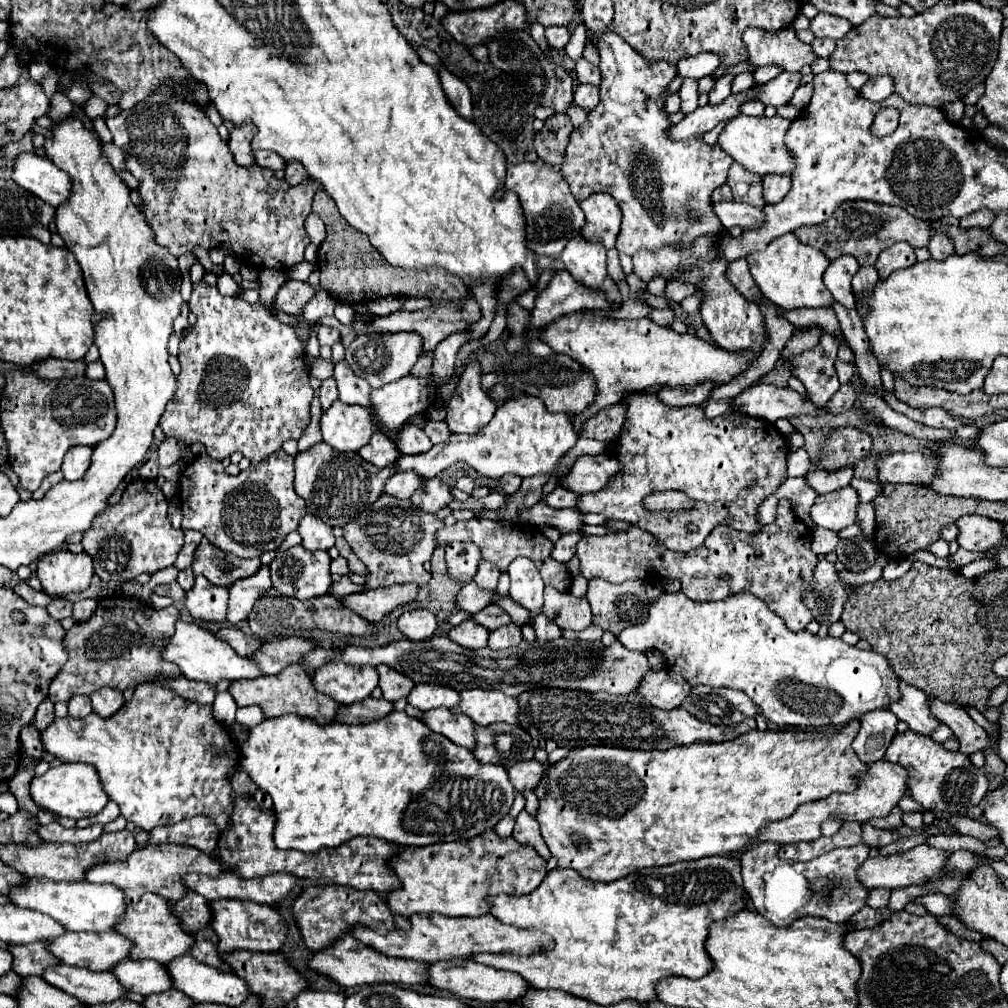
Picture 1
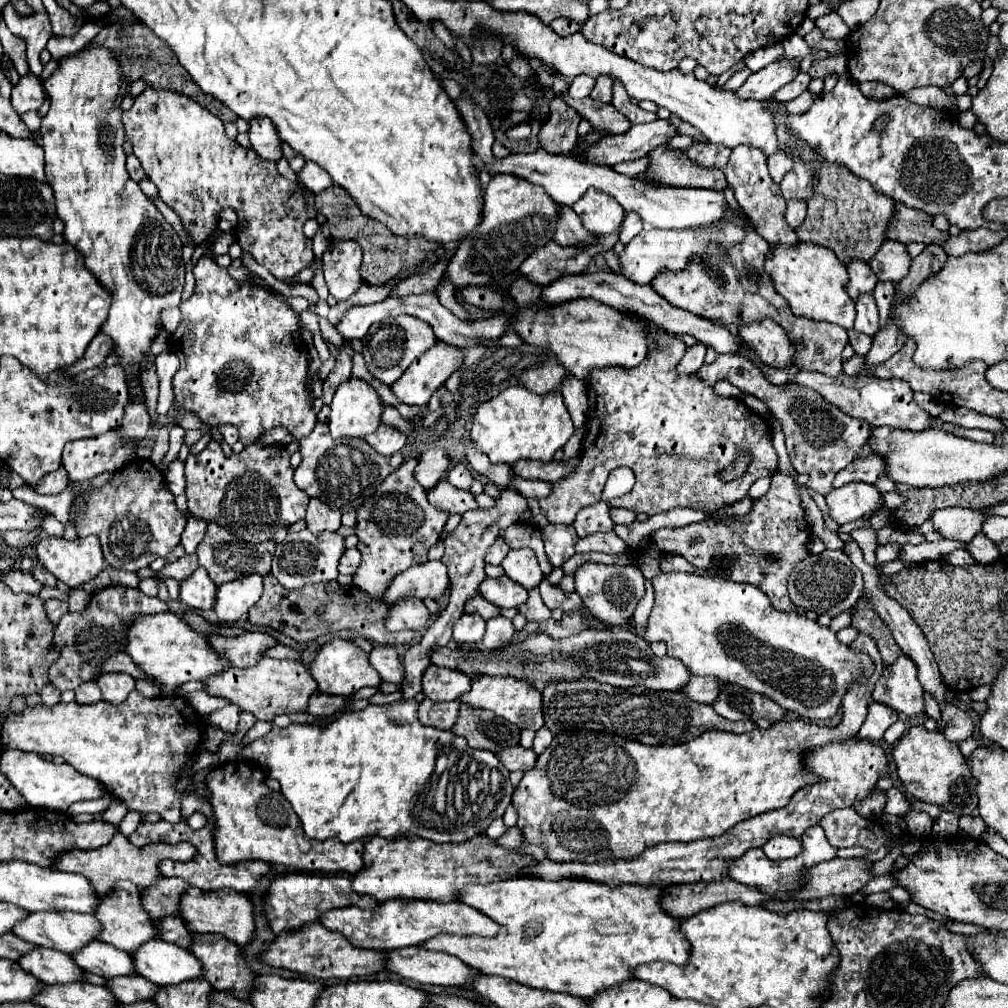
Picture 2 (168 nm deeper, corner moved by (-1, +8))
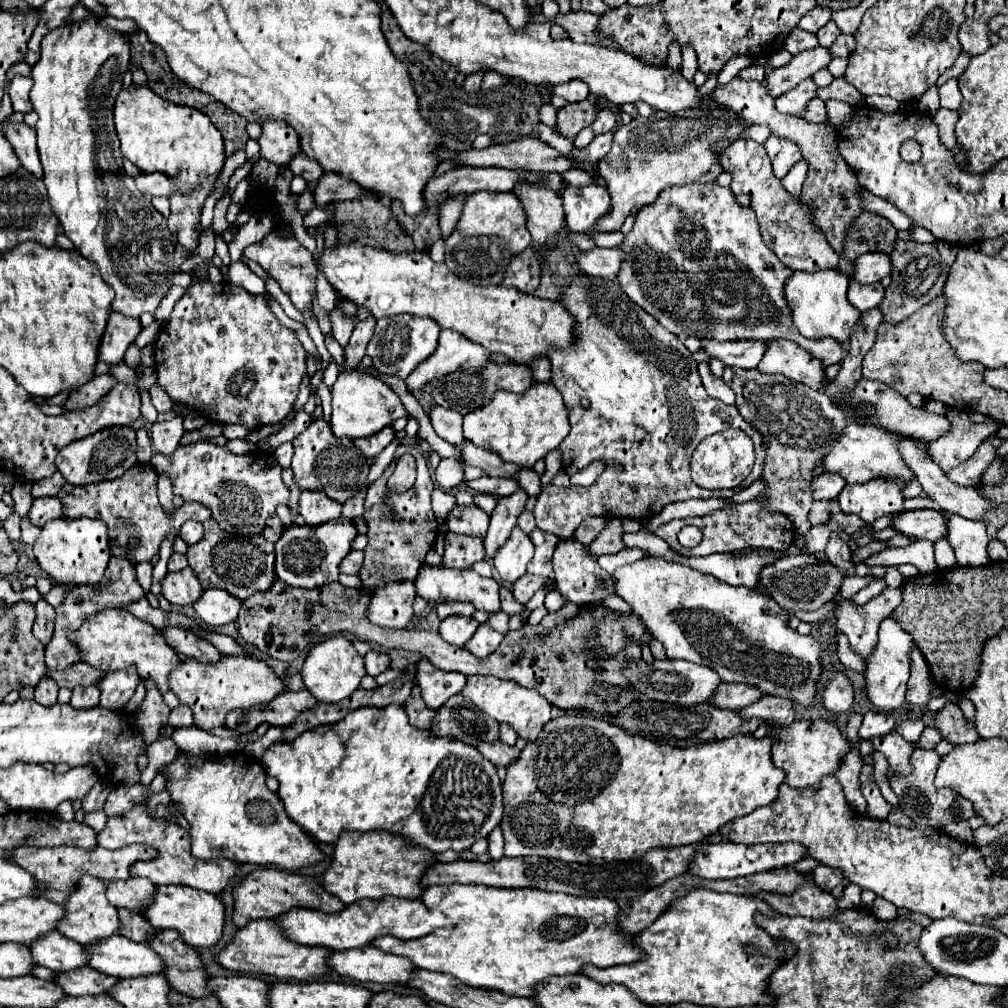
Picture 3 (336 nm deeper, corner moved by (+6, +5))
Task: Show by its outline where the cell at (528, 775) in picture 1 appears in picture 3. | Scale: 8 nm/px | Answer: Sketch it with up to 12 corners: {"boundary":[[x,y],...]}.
{"boundary":[[479,743],[477,751],[495,767],[509,767],[519,749],[507,743]]}

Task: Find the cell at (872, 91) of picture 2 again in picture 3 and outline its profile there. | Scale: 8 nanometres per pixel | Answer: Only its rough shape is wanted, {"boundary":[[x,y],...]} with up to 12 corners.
{"boundary":[[881,95],[865,97],[869,107],[883,113],[895,113],[901,103]]}

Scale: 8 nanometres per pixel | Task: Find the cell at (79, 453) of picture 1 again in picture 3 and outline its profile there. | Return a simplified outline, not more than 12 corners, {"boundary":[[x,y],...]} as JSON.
{"boundary":[[109,427],[55,459],[69,485],[115,479],[135,463],[135,431]]}

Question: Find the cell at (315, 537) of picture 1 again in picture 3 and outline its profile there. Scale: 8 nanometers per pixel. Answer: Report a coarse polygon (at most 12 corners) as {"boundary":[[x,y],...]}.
{"boundary":[[303,491],[299,515],[307,527],[339,519],[341,505],[325,495]]}

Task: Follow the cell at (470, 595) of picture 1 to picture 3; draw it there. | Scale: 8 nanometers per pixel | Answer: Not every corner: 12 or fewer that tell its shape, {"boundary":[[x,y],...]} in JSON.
{"boundary":[[523,575],[511,583],[519,603],[527,603],[547,581],[537,575]]}

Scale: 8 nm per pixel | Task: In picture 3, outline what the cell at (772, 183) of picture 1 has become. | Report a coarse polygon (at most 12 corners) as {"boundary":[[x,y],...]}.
{"boundary":[[773,135],[765,141],[773,173],[783,179],[801,159],[799,147]]}

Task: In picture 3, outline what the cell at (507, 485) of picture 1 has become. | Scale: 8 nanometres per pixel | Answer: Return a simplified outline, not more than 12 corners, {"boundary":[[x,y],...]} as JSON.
{"boundary":[[435,407],[429,413],[435,433],[451,445],[465,441],[459,411]]}

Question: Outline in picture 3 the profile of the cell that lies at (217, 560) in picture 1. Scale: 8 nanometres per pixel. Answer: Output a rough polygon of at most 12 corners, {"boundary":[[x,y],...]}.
{"boundary":[[279,517],[247,537],[205,521],[187,549],[203,589],[241,601],[275,581]]}

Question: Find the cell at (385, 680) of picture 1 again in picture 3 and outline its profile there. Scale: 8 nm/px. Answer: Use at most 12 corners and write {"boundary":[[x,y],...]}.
{"boundary":[[377,649],[365,655],[367,675],[377,677],[389,669],[389,655]]}

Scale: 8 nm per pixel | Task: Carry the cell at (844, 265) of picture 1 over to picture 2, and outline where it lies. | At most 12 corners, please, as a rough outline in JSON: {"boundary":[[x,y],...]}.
{"boundary":[[866,262],[848,264],[846,292],[852,300],[874,292],[878,276]]}

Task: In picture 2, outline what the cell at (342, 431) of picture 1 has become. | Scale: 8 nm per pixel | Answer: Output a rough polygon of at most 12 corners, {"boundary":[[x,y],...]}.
{"boundary":[[362,378],[342,382],[330,404],[334,438],[374,434],[378,392]]}

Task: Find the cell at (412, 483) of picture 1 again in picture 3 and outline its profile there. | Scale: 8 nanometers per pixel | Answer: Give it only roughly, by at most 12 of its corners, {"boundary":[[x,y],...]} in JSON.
{"boundary":[[441,459],[435,479],[443,489],[465,481],[457,459]]}

